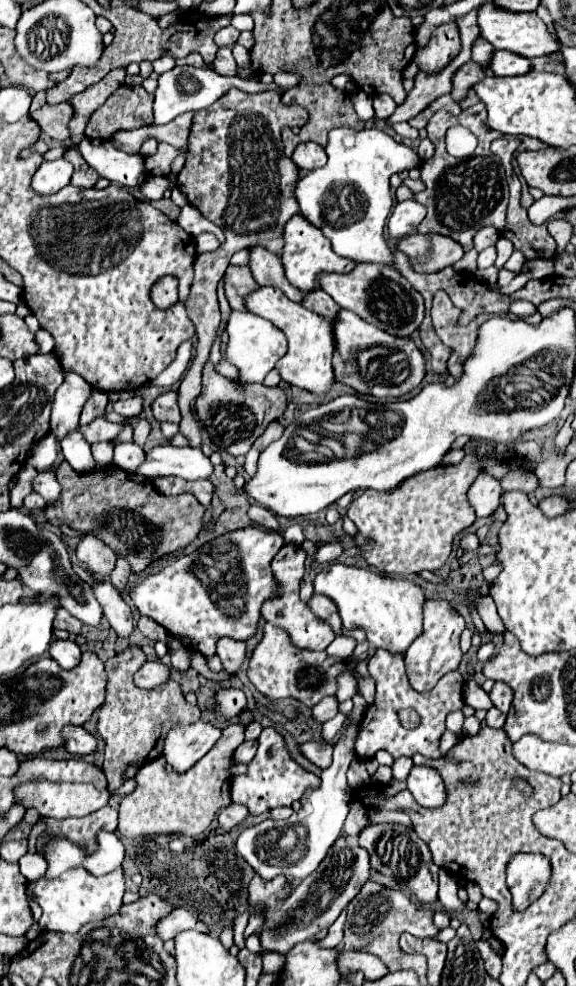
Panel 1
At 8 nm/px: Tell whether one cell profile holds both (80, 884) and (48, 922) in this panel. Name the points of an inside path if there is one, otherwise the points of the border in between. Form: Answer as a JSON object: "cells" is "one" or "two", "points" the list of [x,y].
{"cells":"one","points":[[71,906]]}

